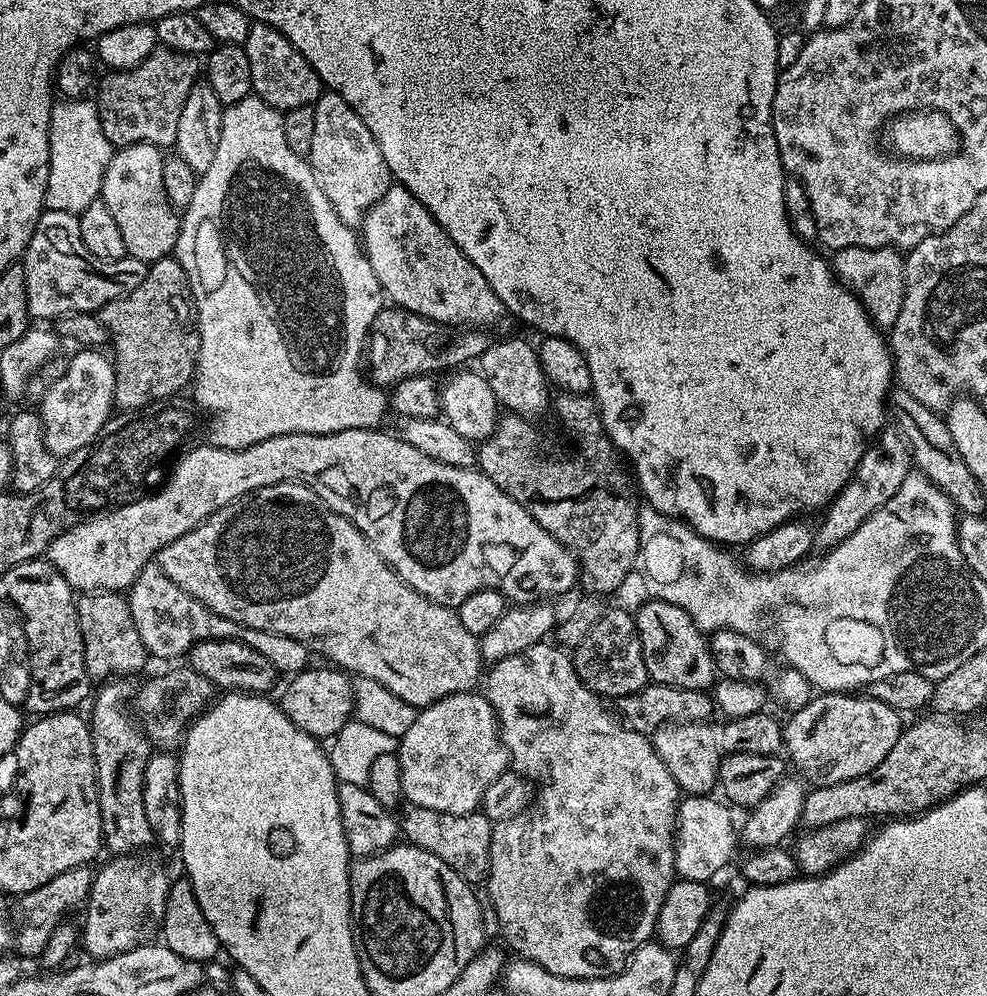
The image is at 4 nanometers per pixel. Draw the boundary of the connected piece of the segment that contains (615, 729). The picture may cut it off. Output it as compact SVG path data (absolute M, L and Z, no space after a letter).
M541 642L530 646L530 650L522 650L522 654L510 654L510 658L502 658L497 664L491 665L486 672L486 684L488 680L488 689L486 695L490 706L494 706L496 717L500 723L500 737L508 751L508 758L511 767L519 772L521 776L525 776L527 780L532 781L536 789L532 797L531 804L526 810L522 810L520 814L514 814L514 818L499 821L493 827L492 841L490 842L490 866L488 867L488 879L486 887L488 887L488 896L492 899L492 908L496 911L496 920L500 923L500 932L504 935L504 940L510 947L516 951L517 957L534 962L538 966L542 966L542 970L550 970L550 974L558 974L562 978L602 978L603 976L613 976L616 972L621 972L624 965L627 964L629 956L634 950L638 950L638 946L649 943L656 935L656 923L658 922L658 914L662 910L662 902L666 902L666 894L670 890L672 881L677 879L676 874L676 811L680 808L682 793L678 782L674 782L674 778L670 774L670 770L666 770L666 762L662 762L662 758L658 756L654 750L651 739L643 732L635 732L633 728L628 728L623 720L615 711L604 709L605 701L596 693L591 692L588 687L578 678L576 667L572 665L572 657L563 647L557 646L552 642Z

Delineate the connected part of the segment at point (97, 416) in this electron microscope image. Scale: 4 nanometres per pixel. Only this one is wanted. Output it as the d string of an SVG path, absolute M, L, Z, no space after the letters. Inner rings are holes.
M80 350L76 357L68 360L68 369L50 390L38 401L40 421L44 427L46 446L58 458L82 450L82 446L100 439L100 431L113 415L116 399L114 382L116 369L113 361L100 350Z

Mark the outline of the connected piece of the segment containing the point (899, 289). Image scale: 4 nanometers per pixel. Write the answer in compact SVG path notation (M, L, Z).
M846 246L835 249L830 256L830 267L836 279L845 284L859 298L869 318L881 330L891 330L898 322L898 310L902 310L904 297L905 257L895 248L863 248Z

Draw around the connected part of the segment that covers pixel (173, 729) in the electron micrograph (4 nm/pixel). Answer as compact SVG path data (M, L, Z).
M181 666L173 672L164 672L161 676L146 681L141 688L139 685L134 696L134 716L144 729L149 745L160 750L172 750L183 741L188 725L213 696L214 689L209 680L202 678L202 674L198 674L193 668Z

